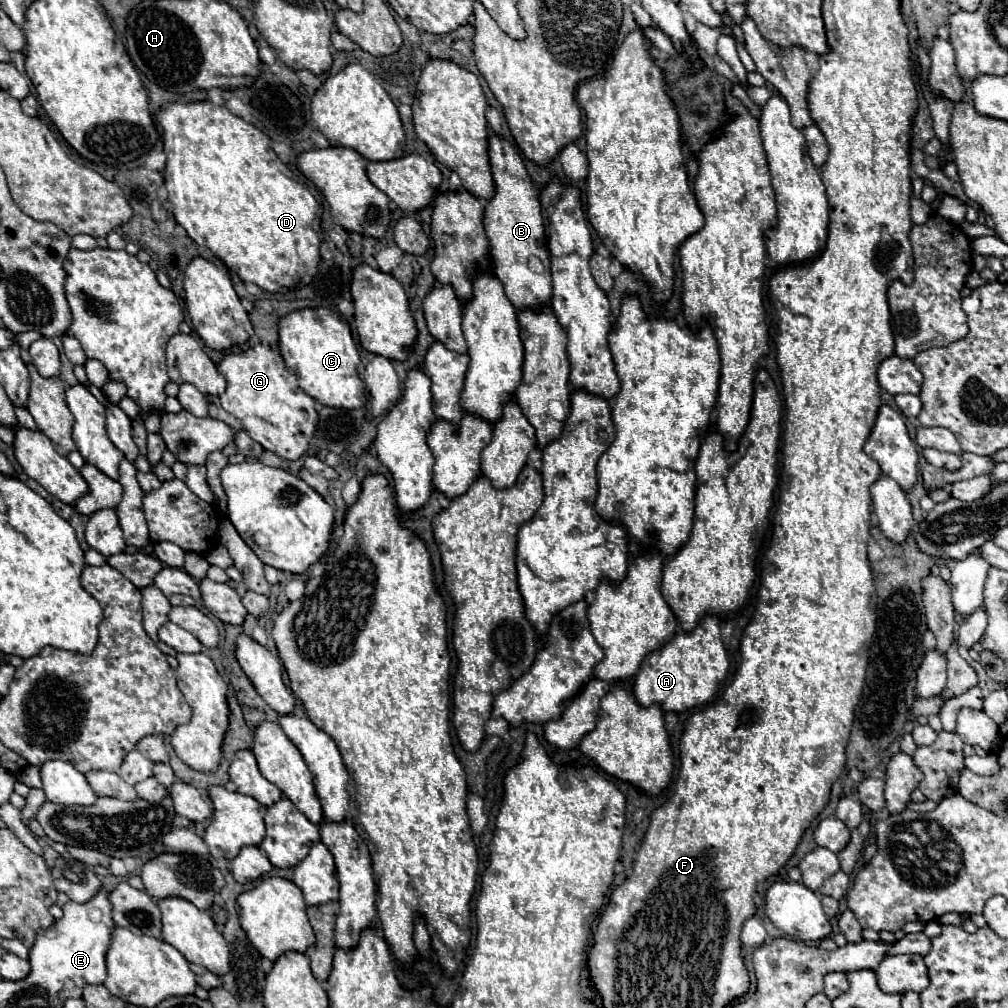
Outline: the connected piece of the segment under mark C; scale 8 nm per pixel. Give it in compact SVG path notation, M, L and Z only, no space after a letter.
M328 308L294 310L278 324L280 354L298 378L300 388L332 408L360 408L366 404L366 386L360 380L360 354L352 340L350 326L344 318L334 316Z

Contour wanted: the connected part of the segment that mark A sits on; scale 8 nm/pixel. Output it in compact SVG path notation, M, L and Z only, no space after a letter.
M706 614L698 620L694 630L678 632L674 638L644 658L634 678L634 694L642 706L660 702L666 712L682 712L686 708L712 700L718 692L718 686L724 682L726 672L728 654L722 644L720 618Z

